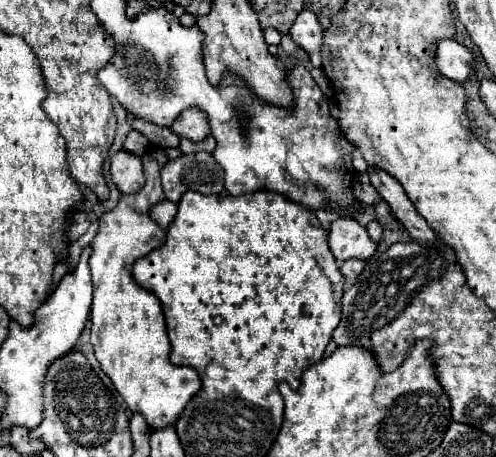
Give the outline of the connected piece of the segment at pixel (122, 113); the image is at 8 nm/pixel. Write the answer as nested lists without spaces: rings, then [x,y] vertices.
[[[113,99],[113,110],[117,112],[117,134],[115,134],[115,140],[113,140],[113,144],[111,144],[109,158],[121,150],[127,134],[131,132],[131,126],[129,126],[129,122],[127,122],[127,110],[115,99]]]

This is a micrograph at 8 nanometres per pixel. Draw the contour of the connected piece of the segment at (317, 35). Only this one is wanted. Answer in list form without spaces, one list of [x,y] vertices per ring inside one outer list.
[[[309,10],[301,12],[291,28],[293,40],[307,50],[313,67],[321,66],[321,42],[323,42],[323,26],[317,16]]]

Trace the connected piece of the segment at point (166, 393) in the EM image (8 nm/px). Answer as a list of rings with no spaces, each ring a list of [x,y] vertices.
[[[147,148],[141,156],[145,172],[145,188],[135,196],[121,196],[115,210],[99,218],[99,230],[91,242],[89,268],[93,276],[93,306],[91,306],[91,344],[101,370],[111,378],[117,392],[129,404],[131,412],[141,412],[147,424],[157,430],[171,426],[179,412],[187,406],[189,398],[201,388],[199,374],[193,368],[181,368],[169,362],[169,338],[165,316],[159,298],[141,288],[131,268],[137,258],[147,256],[151,250],[165,242],[165,228],[151,216],[151,206],[165,200],[159,172],[167,156],[163,148]]]

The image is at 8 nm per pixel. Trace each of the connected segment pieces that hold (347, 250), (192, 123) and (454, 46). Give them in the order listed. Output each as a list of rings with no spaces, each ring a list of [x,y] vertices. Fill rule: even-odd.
[[[339,216],[329,230],[329,248],[339,262],[349,258],[367,260],[375,254],[377,242],[369,238],[367,230],[355,218]]]
[[[193,106],[193,108],[187,108],[179,114],[179,118],[173,122],[171,130],[179,136],[185,136],[193,142],[199,142],[205,136],[209,136],[209,118],[201,108]]]
[[[441,40],[435,44],[435,66],[439,74],[449,80],[465,82],[473,72],[473,52],[461,46],[457,40]]]

